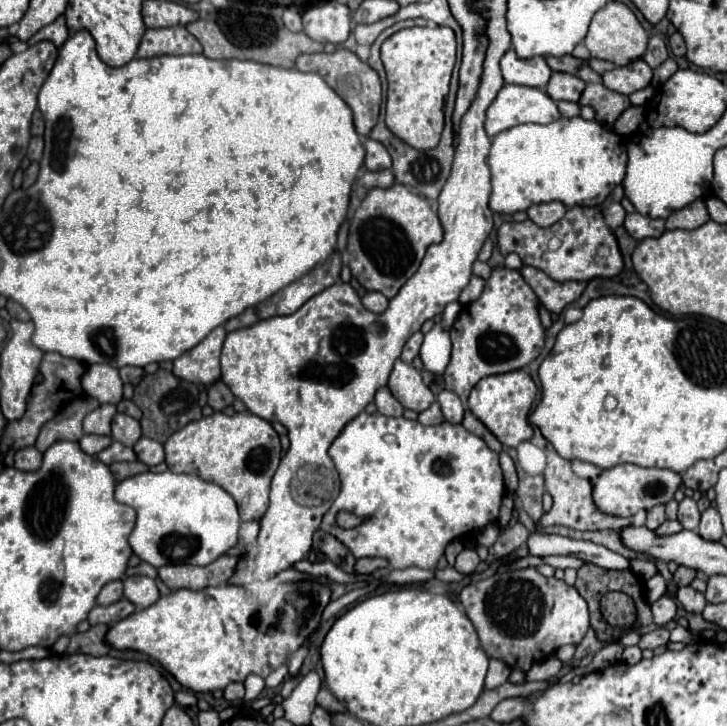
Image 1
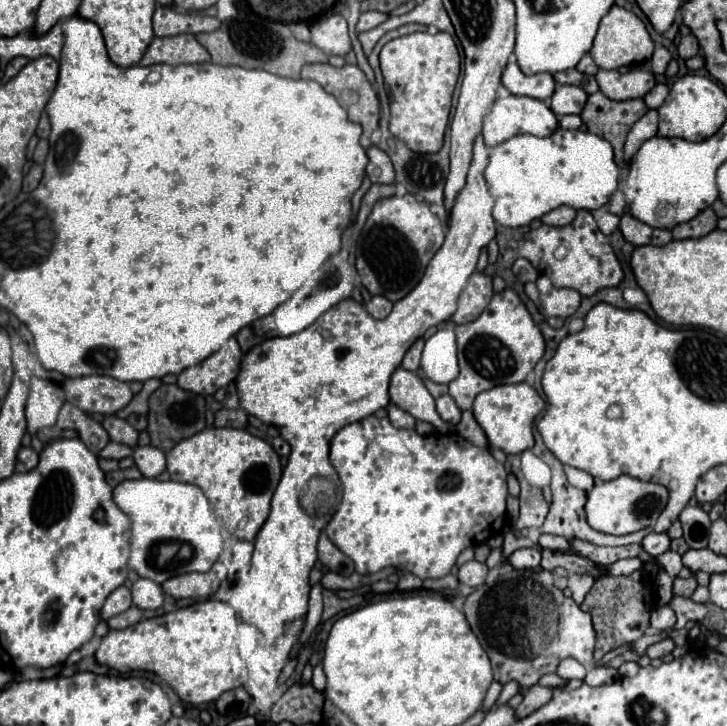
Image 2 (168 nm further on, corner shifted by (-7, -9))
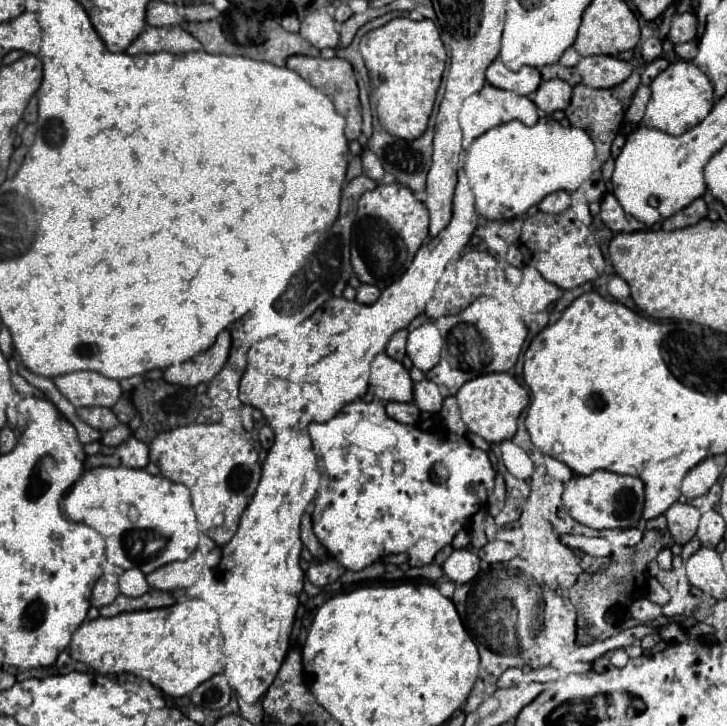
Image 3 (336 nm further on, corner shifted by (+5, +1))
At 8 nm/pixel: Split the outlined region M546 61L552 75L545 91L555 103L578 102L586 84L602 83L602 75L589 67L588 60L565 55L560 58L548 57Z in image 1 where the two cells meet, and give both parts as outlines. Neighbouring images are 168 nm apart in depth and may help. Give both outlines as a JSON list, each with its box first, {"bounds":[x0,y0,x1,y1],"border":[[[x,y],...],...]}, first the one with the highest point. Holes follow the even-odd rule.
[{"bounds":[546,55,602,84],"border":[[[565,55],[560,58],[548,57],[546,61],[552,73],[571,74],[577,76],[577,78],[581,78],[581,81],[586,82],[586,84],[602,83],[602,75],[594,72],[589,67],[588,60],[577,59],[572,55]]]},{"bounds":[546,72,586,103],"border":[[[554,72],[546,86],[546,94],[551,100],[558,103],[560,101],[578,102],[579,97],[585,89],[586,82],[581,78],[566,73]]]}]

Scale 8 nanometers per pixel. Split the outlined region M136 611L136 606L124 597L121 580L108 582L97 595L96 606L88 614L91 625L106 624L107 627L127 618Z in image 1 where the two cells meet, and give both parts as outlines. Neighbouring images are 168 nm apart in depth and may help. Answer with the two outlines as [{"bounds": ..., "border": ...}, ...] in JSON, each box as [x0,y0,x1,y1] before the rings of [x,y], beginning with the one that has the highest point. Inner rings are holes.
[{"bounds":[96,580,124,606],"border":[[[121,580],[108,582],[97,595],[96,605],[109,606],[124,597],[124,586]]]},{"bounds":[88,597,136,627],"border":[[[123,597],[123,599],[109,604],[109,606],[94,606],[91,609],[91,613],[88,614],[88,622],[91,625],[106,624],[107,627],[110,627],[112,624],[119,622],[119,620],[127,618],[134,611],[136,611],[136,606]]]}]

